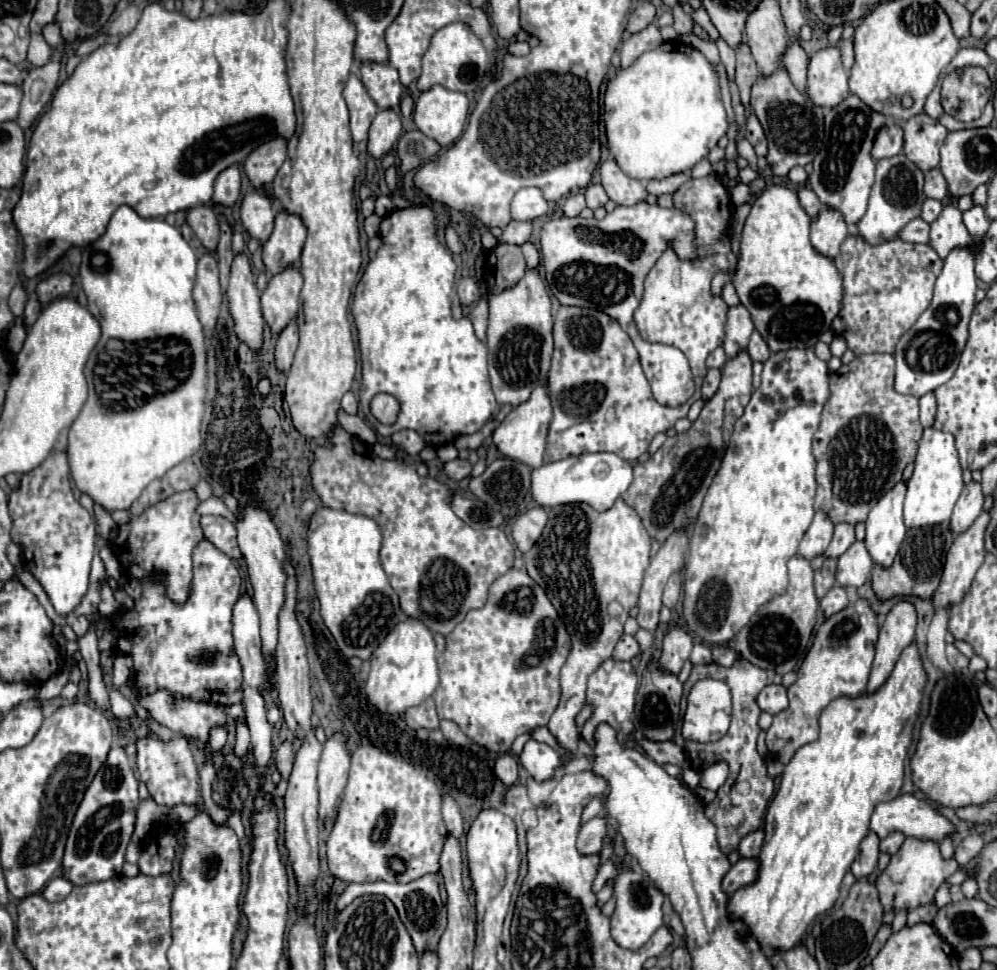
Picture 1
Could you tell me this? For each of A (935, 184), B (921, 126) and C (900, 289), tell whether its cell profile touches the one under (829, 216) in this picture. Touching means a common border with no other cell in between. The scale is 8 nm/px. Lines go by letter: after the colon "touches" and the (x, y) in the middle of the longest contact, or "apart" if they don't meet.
A: apart
B: apart
C: touches (841, 243)

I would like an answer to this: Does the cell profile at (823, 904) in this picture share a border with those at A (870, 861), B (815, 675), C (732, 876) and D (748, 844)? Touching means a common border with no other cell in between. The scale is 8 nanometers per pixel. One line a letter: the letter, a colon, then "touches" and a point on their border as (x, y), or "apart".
A: touches (858, 852)
B: touches (818, 724)
C: touches (747, 883)
D: touches (762, 842)

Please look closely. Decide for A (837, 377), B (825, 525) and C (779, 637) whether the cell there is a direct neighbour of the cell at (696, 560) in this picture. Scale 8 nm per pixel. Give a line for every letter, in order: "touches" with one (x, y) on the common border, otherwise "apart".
A: touches (812, 442)
B: touches (805, 531)
C: touches (773, 597)

